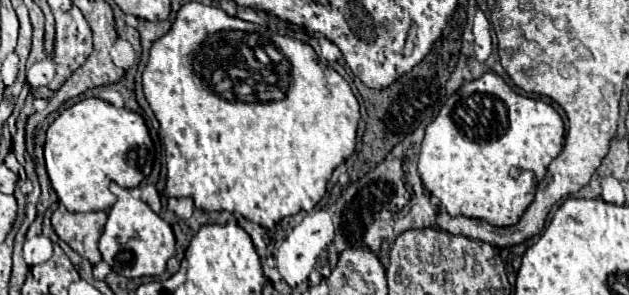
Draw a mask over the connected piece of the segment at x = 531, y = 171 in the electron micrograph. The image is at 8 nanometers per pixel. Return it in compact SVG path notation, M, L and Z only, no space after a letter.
M487 72L481 78L461 86L427 126L419 152L417 172L429 194L439 198L451 216L481 218L493 226L511 226L519 222L533 202L535 184L547 174L547 166L563 150L565 126L557 110L541 100L521 96L497 74Z

